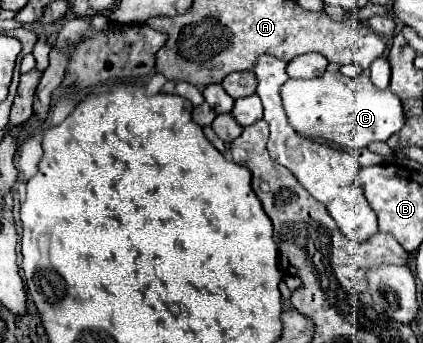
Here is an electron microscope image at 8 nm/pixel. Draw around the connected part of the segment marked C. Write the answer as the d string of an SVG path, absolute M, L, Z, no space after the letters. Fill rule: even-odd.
M305 53L287 63L287 75L291 79L281 87L281 99L289 125L299 135L309 139L321 137L355 151L373 141L387 141L403 127L405 115L401 99L393 95L391 89L377 89L369 81L369 75L351 79L339 71L327 73L327 63L329 61L319 53Z

